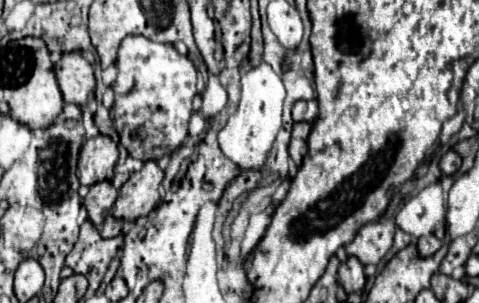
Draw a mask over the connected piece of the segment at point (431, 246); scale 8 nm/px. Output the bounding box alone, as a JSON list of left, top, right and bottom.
[416,238,440,258]

